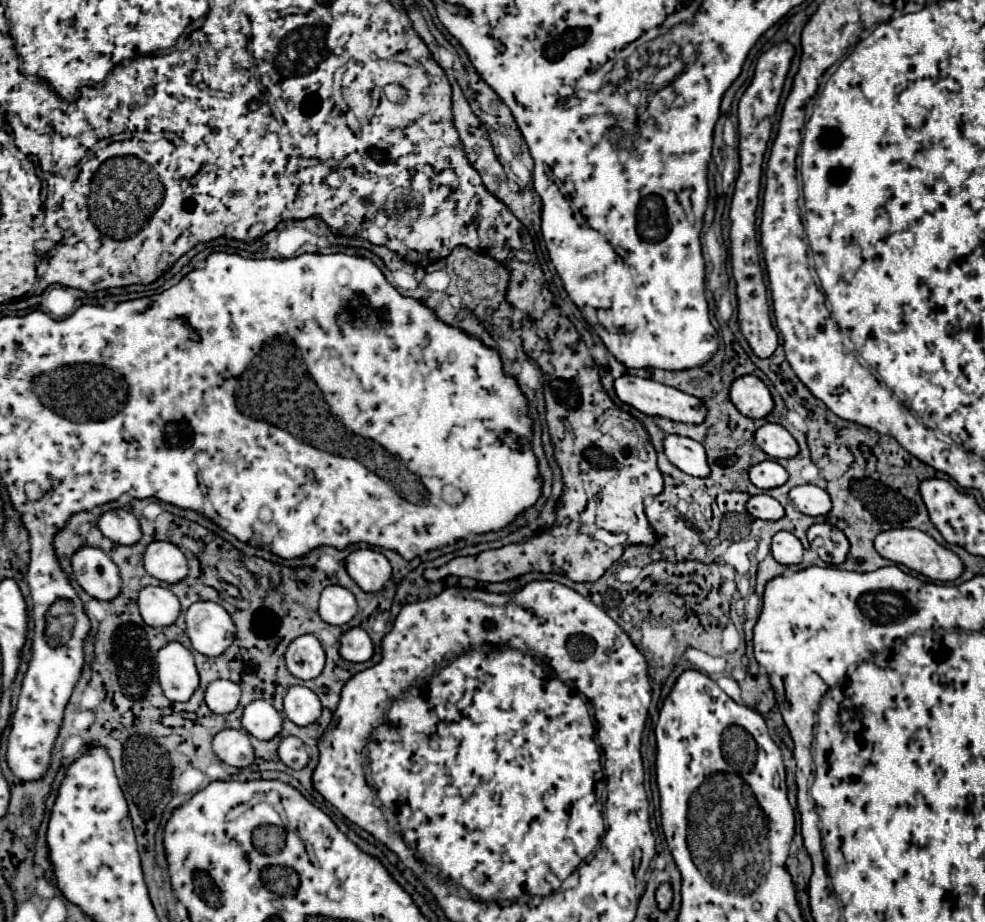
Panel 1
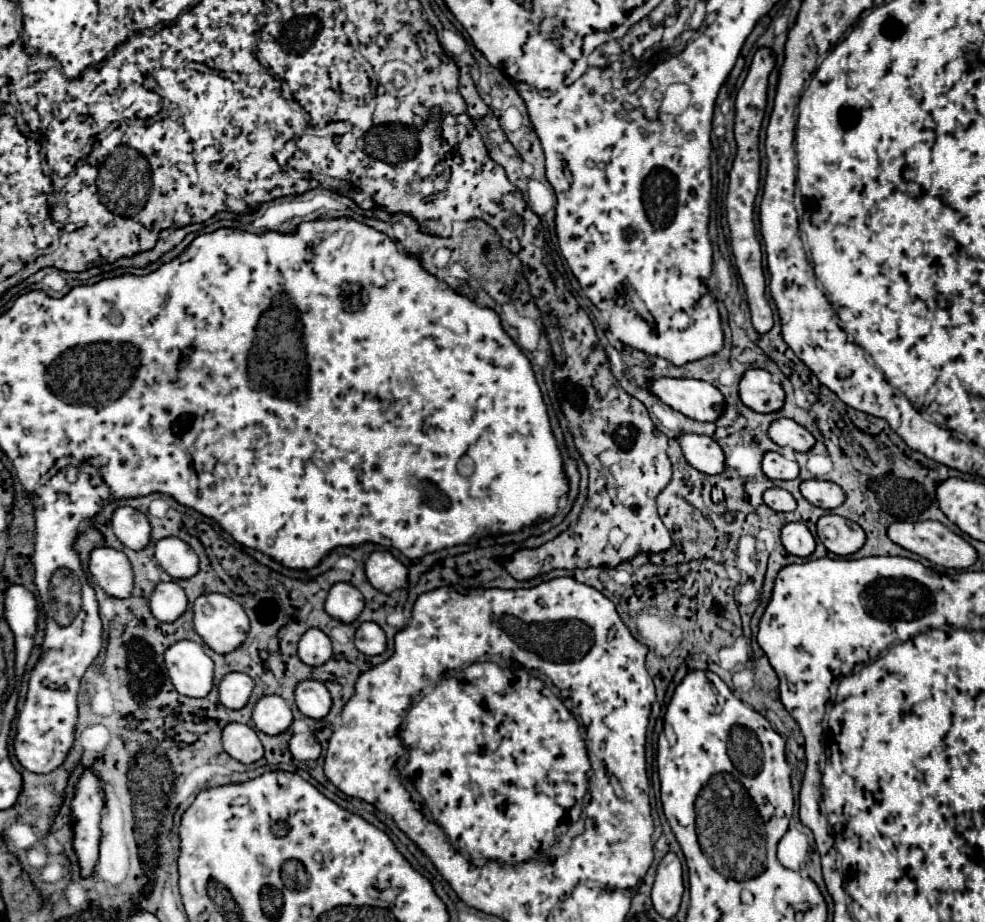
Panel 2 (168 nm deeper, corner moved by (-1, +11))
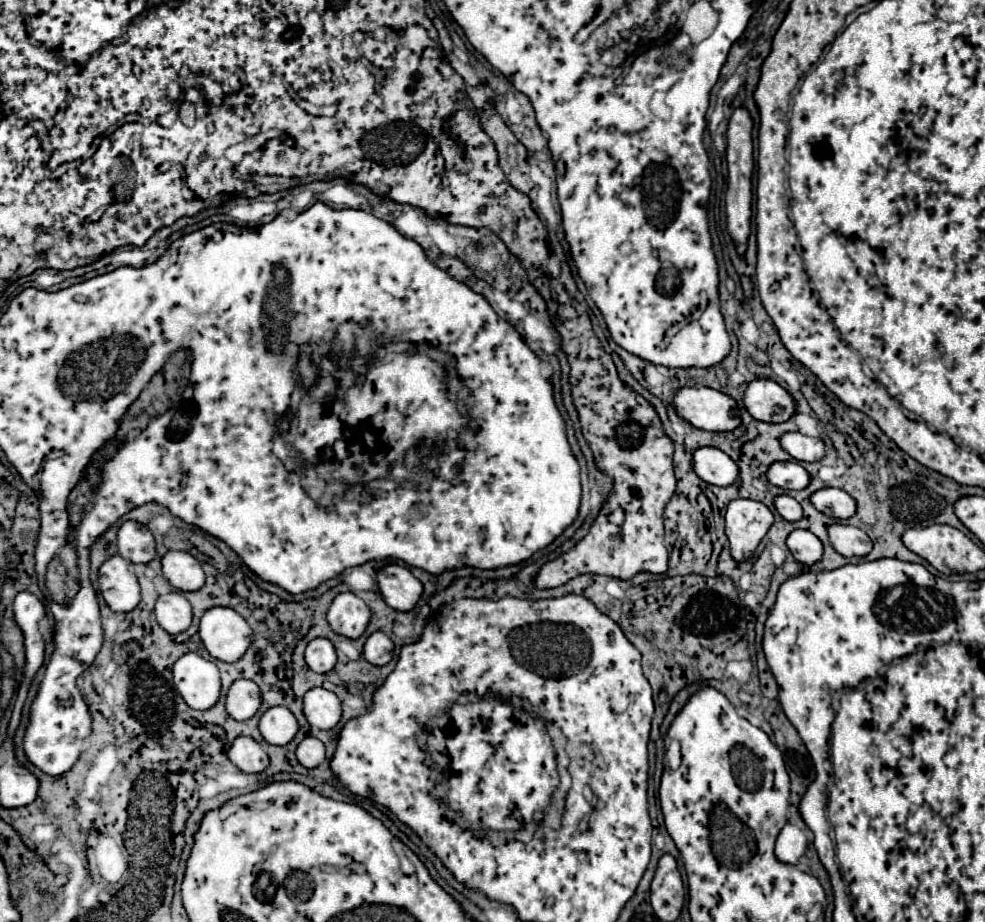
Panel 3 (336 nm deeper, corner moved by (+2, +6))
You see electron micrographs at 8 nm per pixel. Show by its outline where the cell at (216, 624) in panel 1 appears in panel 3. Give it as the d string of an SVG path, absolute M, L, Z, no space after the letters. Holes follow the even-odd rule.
M211 607L199 623L199 637L213 659L233 663L251 645L251 627L231 607Z

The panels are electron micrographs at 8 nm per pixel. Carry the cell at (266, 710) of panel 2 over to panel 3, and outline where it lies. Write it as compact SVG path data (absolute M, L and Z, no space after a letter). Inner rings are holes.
M271 707L259 719L259 731L271 745L287 745L295 737L297 729L297 719L287 707Z

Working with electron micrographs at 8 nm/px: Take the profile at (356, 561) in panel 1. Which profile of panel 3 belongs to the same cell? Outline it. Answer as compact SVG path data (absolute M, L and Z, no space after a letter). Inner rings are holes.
M395 563L377 571L377 587L383 601L397 611L411 611L423 591L421 581L415 579L407 567Z

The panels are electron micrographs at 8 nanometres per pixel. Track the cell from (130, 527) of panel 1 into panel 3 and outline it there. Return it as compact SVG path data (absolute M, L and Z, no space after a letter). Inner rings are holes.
M125 521L119 527L117 547L119 555L131 563L149 563L155 557L155 537L137 521Z

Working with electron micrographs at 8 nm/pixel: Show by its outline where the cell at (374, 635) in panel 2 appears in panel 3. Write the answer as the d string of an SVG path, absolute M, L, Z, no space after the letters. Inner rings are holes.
M375 631L367 637L365 645L363 645L363 657L371 663L371 665L387 665L393 657L393 643L391 639L381 633Z

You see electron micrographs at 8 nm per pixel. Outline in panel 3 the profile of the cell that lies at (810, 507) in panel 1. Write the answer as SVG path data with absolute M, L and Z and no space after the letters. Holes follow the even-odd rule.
M819 489L811 495L811 503L817 511L837 519L847 519L855 513L855 501L841 489Z

